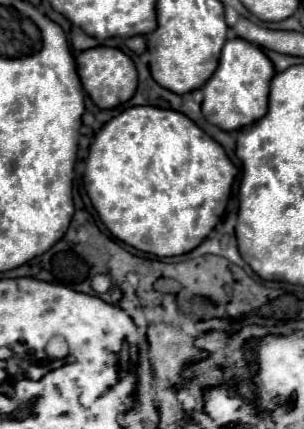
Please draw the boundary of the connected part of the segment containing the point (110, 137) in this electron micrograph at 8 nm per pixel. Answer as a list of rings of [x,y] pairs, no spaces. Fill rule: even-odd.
[[[143,105],[125,109],[101,127],[89,147],[83,185],[101,221],[117,239],[157,257],[173,257],[193,251],[223,219],[238,173],[223,147],[189,117],[173,109]]]

